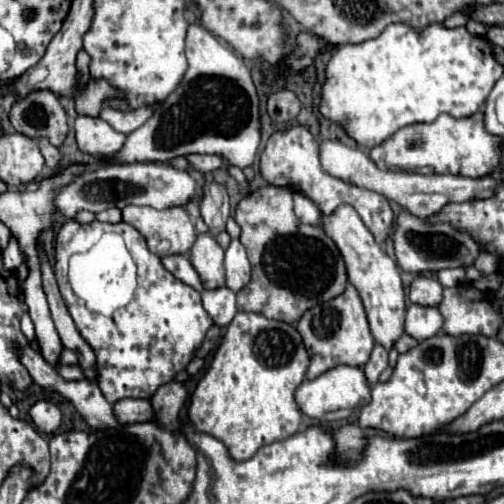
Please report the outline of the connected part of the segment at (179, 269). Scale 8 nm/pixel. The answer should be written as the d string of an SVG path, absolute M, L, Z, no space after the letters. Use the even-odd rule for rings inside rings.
M167 255L161 261L163 261L165 269L169 269L179 281L183 281L185 285L191 285L197 291L203 291L201 279L199 279L199 275L197 275L197 271L191 265L191 261L189 261L187 255Z

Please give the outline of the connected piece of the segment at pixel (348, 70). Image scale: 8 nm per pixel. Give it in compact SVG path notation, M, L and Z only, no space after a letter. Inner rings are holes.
M397 23L385 27L385 31L375 39L337 47L325 67L319 111L323 117L341 125L345 133L359 145L371 149L405 125L431 123L441 113L449 113L453 117L469 117L481 111L485 97L491 93L501 73L503 67L493 59L491 43L485 37L467 33L465 27L445 29L443 25L429 25L425 29L413 29L405 23Z

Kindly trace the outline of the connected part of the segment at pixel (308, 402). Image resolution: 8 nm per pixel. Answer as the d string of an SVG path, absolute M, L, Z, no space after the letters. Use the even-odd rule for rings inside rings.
M339 365L315 379L305 379L297 391L295 391L295 401L303 415L307 415L313 421L325 421L325 423L339 423L339 421L349 421L355 417L355 413L371 401L371 387L369 381L363 373L361 367L349 367L349 365ZM329 413L343 413L343 415L329 415Z

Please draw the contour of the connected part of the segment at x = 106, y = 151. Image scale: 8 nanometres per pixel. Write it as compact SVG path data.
M77 117L75 121L77 145L81 151L99 157L113 157L125 145L127 135L115 131L99 117Z

